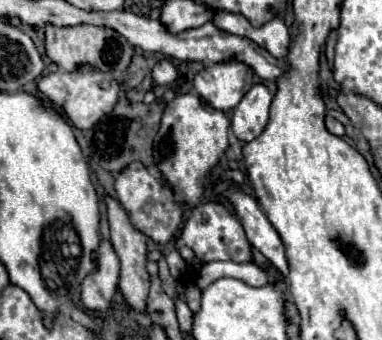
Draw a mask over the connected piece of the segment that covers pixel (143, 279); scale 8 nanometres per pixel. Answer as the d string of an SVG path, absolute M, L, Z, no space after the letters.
M106 196L106 212L110 222L110 242L120 258L120 290L124 294L124 300L134 310L146 312L146 298L150 290L150 276L146 272L146 236L130 224L126 210L120 208L120 204L110 196Z

